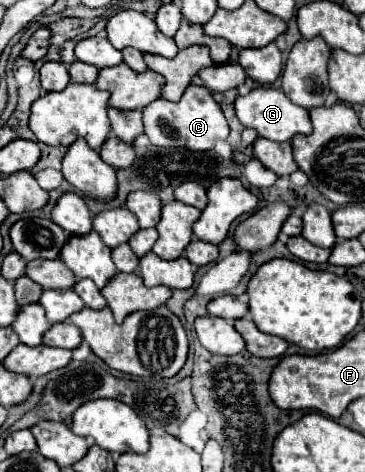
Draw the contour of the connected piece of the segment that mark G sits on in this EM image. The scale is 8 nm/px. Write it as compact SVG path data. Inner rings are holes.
M254 88L250 94L246 96L238 96L236 98L236 116L238 120L246 126L256 130L262 138L274 140L274 142L286 142L292 140L296 134L312 134L312 122L310 122L310 114L306 108L292 104L282 90L274 90L274 88Z

